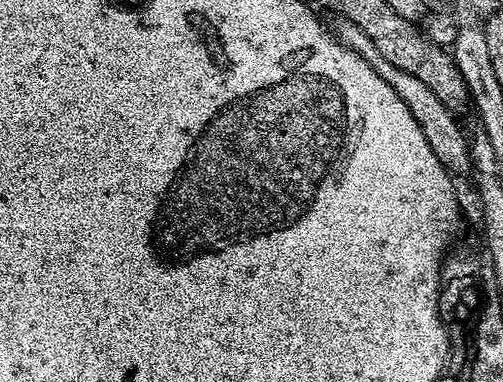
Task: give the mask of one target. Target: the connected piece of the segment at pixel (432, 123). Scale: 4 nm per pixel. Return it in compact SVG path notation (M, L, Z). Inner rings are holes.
M342 19L336 20L336 22L336 25L333 25L335 38L357 55L361 55L361 59L365 59L365 63L369 63L369 67L373 67L373 71L377 71L377 75L381 79L385 79L385 83L389 83L389 87L393 87L393 91L397 91L397 95L405 103L405 107L409 107L413 119L417 119L417 123L421 127L421 135L425 135L425 139L429 139L429 147L433 147L433 155L437 155L437 159L441 159L441 163L446 167L448 173L452 175L470 174L473 166L469 137L468 134L463 134L462 127L455 122L456 114L447 109L445 103L441 103L441 99L437 99L437 95L433 95L433 91L429 91L429 87L425 87L425 83L421 83L421 79L416 79L414 75L405 75L405 71L393 67L393 63L389 63L389 59L385 59L385 55L381 55L381 51L377 51L377 47L373 47L373 39L369 39L369 35L365 35L365 31L361 31L361 27L357 27L357 23Z

